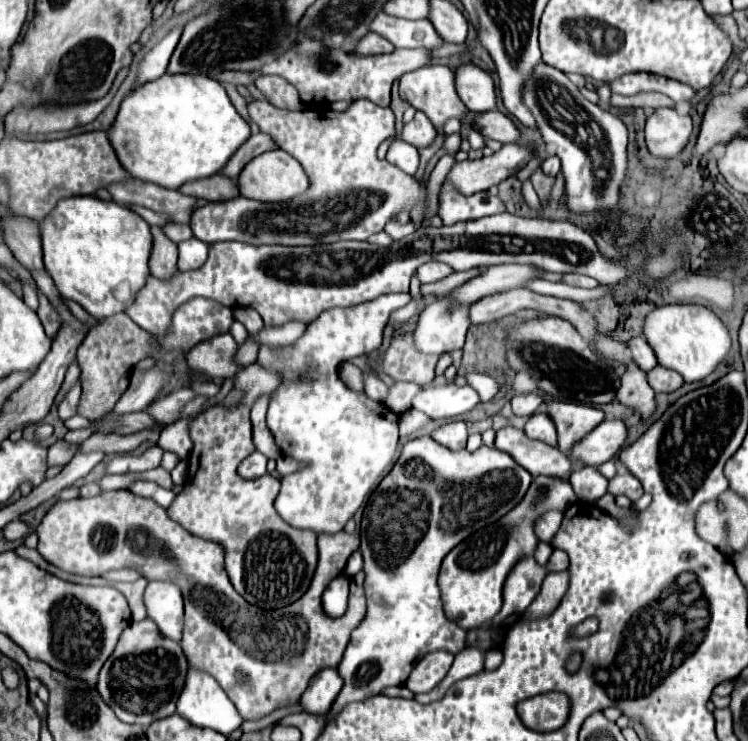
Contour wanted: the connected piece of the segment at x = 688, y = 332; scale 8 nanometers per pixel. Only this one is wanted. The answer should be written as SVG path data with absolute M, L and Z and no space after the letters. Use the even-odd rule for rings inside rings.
M667 304L655 308L645 318L643 332L655 350L659 364L679 372L687 382L707 378L731 350L731 336L727 326L713 310L697 304Z

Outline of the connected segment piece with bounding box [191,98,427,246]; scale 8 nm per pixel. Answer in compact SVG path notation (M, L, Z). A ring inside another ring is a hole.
M357 100L349 106L347 112L331 110L303 110L291 112L277 108L269 102L251 102L249 116L259 126L259 130L269 132L281 150L289 152L305 168L311 188L305 196L289 200L285 204L265 204L239 196L237 200L209 202L197 208L191 214L191 230L195 238L213 244L223 240L241 240L251 244L283 244L283 246L313 246L313 244L331 244L333 240L367 240L371 234L381 232L385 224L395 218L399 212L411 212L415 206L423 208L427 214L427 184L421 184L415 176L393 168L389 162L377 158L379 144L395 134L395 114L391 108L377 106L369 100Z

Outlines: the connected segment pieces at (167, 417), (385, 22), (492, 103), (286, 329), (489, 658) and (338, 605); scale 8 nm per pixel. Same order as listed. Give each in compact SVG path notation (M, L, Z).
M177 388L161 398L157 398L153 404L149 404L149 408L145 412L149 412L149 416L157 422L163 424L171 424L175 422L175 418L179 416L179 410L191 400L195 398L195 392L191 388Z
M385 12L377 16L377 20L373 20L371 32L381 34L397 48L435 50L445 44L445 40L437 34L433 24L429 24L429 20L403 20L403 18L393 18Z
M475 64L459 66L457 70L457 94L461 96L463 104L473 112L489 112L497 108L497 94L495 84L489 72Z
M287 322L281 326L263 326L257 334L249 334L247 340L255 340L259 346L291 346L307 330L309 322Z
M490 649L488 650L485 658L484 668L486 670L497 669L503 660L503 653L500 649Z
M345 574L337 576L323 592L323 610L331 618L339 618L347 610L349 598L349 578Z

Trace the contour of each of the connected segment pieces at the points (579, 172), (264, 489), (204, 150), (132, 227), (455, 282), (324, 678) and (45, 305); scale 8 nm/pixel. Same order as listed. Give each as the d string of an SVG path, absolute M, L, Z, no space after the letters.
M537 64L531 78L523 84L523 104L531 110L543 140L553 146L561 160L567 186L567 208L569 212L593 212L613 208L617 204L617 188L625 176L625 148L627 148L627 128L611 112L599 108L597 104L585 100L577 86L557 68L549 64Z
M255 362L247 366L235 380L235 386L245 390L245 398L235 410L211 406L209 410L201 412L197 418L191 420L189 436L193 440L193 450L189 454L189 478L185 482L183 492L177 494L177 500L167 510L167 514L175 522L181 522L183 528L189 530L191 534L223 544L225 570L229 574L231 584L249 604L263 610L275 610L297 602L307 592L317 566L317 534L289 526L273 506L279 494L279 480L269 474L257 480L243 480L237 474L237 466L241 464L241 460L245 460L255 450L251 440L251 420L249 420L251 404L255 402L257 396L273 392L279 384L281 384L281 376L277 372L271 372Z
M165 74L159 80L153 80L153 84L143 84L137 88L137 92L131 92L121 102L119 114L109 130L109 140L117 152L121 166L131 176L165 188L181 188L185 182L209 178L221 172L249 136L251 128L233 108L225 88L217 80L197 74Z
M71 196L57 202L55 210L41 222L43 262L55 286L67 300L79 302L95 320L103 320L125 312L135 302L137 292L145 286L149 276L149 256L153 250L153 236L149 224L117 202L103 202L93 196Z
M473 268L464 272L453 272L451 275L445 279L431 283L431 284L422 284L420 287L420 292L422 295L427 294L446 294L451 290L455 289L457 286L464 284L471 278L474 278L480 274L478 268Z
M323 668L321 672L317 672L309 682L309 688L301 696L305 712L325 714L333 706L333 700L339 696L341 686L343 678L337 668Z
M39 294L39 310L37 310L37 316L39 316L45 332L49 336L55 336L57 330L61 328L61 318L59 318L59 314L55 312L55 308L49 304L49 300L43 294Z

